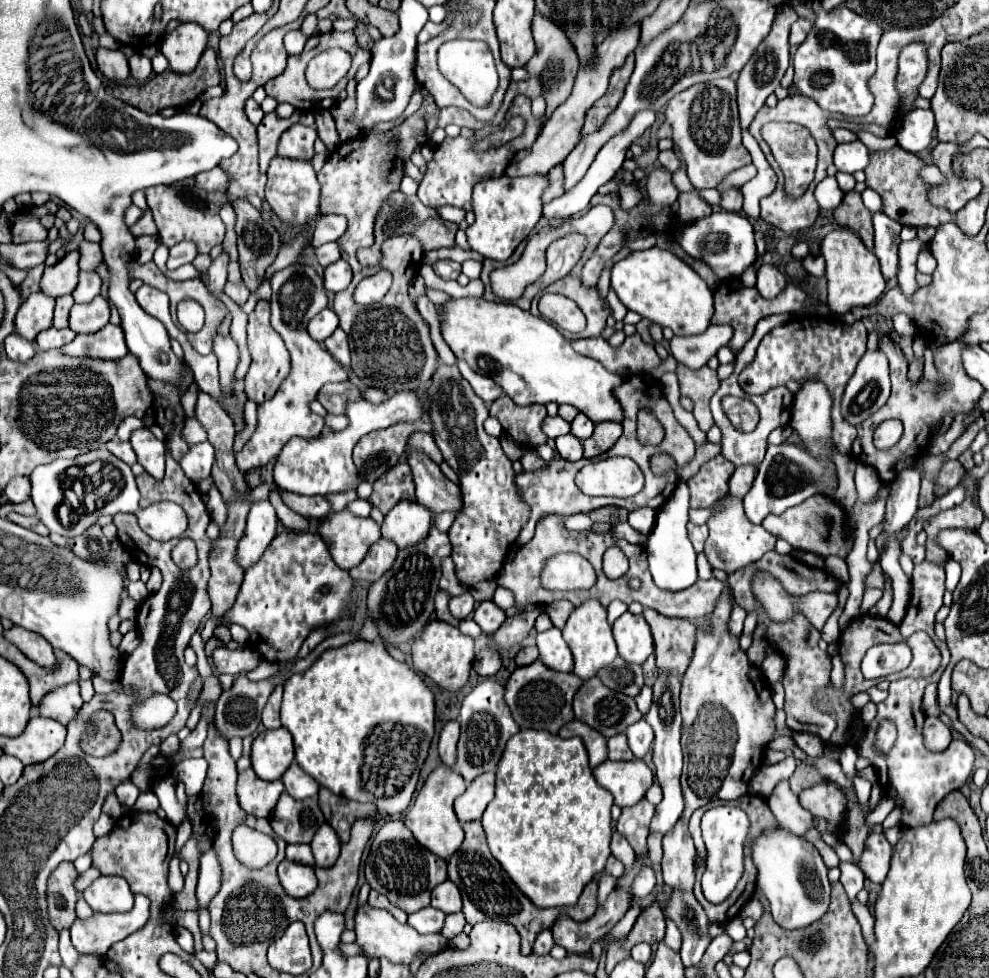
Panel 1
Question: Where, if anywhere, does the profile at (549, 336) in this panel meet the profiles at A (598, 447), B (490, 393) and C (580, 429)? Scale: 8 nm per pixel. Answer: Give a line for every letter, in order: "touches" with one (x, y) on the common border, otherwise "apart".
A: touches (608, 421)
B: touches (482, 375)
C: touches (587, 417)

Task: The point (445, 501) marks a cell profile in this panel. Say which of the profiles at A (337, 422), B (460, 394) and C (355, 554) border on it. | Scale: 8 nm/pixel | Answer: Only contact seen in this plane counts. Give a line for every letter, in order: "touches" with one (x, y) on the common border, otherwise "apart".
A: apart
B: touches (461, 498)
C: apart

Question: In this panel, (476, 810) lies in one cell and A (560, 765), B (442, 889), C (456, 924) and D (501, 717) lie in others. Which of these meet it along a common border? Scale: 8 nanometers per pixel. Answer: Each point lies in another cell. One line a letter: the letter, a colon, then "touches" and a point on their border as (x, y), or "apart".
A: touches (493, 796)
B: apart
C: apart
D: touches (480, 775)

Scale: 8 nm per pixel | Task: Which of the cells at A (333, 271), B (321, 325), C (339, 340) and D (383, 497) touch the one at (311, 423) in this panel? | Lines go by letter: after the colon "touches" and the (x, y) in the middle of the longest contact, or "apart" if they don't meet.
A: touches (323, 285)
B: touches (307, 328)
C: touches (334, 357)
D: apart

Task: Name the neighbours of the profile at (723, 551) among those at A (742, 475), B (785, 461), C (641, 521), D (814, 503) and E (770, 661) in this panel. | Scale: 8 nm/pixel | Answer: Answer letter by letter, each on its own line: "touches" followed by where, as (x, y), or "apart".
A: touches (734, 497)
B: touches (747, 516)
C: apart
D: touches (769, 531)
E: apart

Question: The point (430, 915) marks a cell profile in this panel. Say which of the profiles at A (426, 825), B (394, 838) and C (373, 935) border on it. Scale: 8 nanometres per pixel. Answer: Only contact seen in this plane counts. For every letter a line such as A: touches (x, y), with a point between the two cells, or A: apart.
A: apart
B: touches (419, 909)
C: touches (419, 932)

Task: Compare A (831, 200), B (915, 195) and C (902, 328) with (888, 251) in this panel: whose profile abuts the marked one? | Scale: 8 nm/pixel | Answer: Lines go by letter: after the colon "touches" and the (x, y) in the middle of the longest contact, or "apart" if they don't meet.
A: apart
B: touches (891, 218)
C: apart

